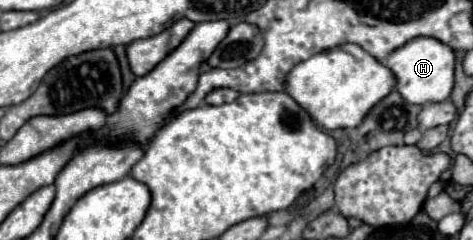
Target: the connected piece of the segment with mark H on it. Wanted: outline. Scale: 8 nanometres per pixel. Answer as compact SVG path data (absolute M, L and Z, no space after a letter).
M418 36L406 42L402 48L394 50L386 58L386 66L396 74L396 90L402 94L406 102L412 104L428 104L428 102L442 102L448 100L454 88L454 66L456 54L450 46L442 44L436 38Z

